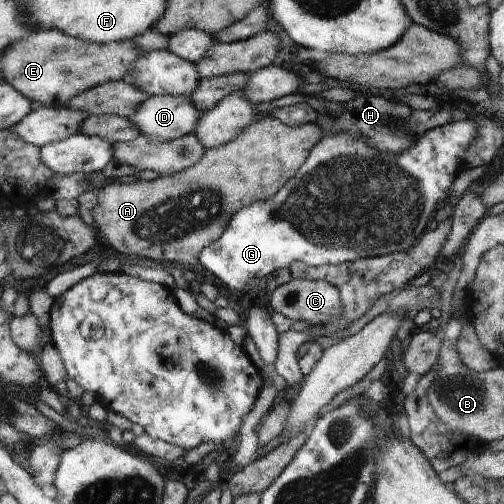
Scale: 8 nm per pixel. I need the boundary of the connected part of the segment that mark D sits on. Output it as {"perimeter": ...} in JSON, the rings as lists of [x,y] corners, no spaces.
{"perimeter":[[[151,95],[129,120],[141,134],[166,142],[197,132],[202,113],[190,96]]]}

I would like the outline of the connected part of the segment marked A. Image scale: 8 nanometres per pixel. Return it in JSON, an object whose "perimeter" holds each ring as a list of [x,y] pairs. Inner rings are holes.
{"perimeter":[[[268,115],[248,126],[232,142],[218,148],[205,148],[202,160],[180,173],[160,175],[154,180],[135,181],[132,184],[109,182],[100,190],[98,204],[92,208],[93,224],[98,226],[103,241],[120,254],[150,258],[162,265],[192,266],[200,261],[201,250],[225,233],[226,226],[238,210],[259,200],[274,198],[305,164],[314,145],[323,137],[322,128],[315,121],[291,127]]]}

